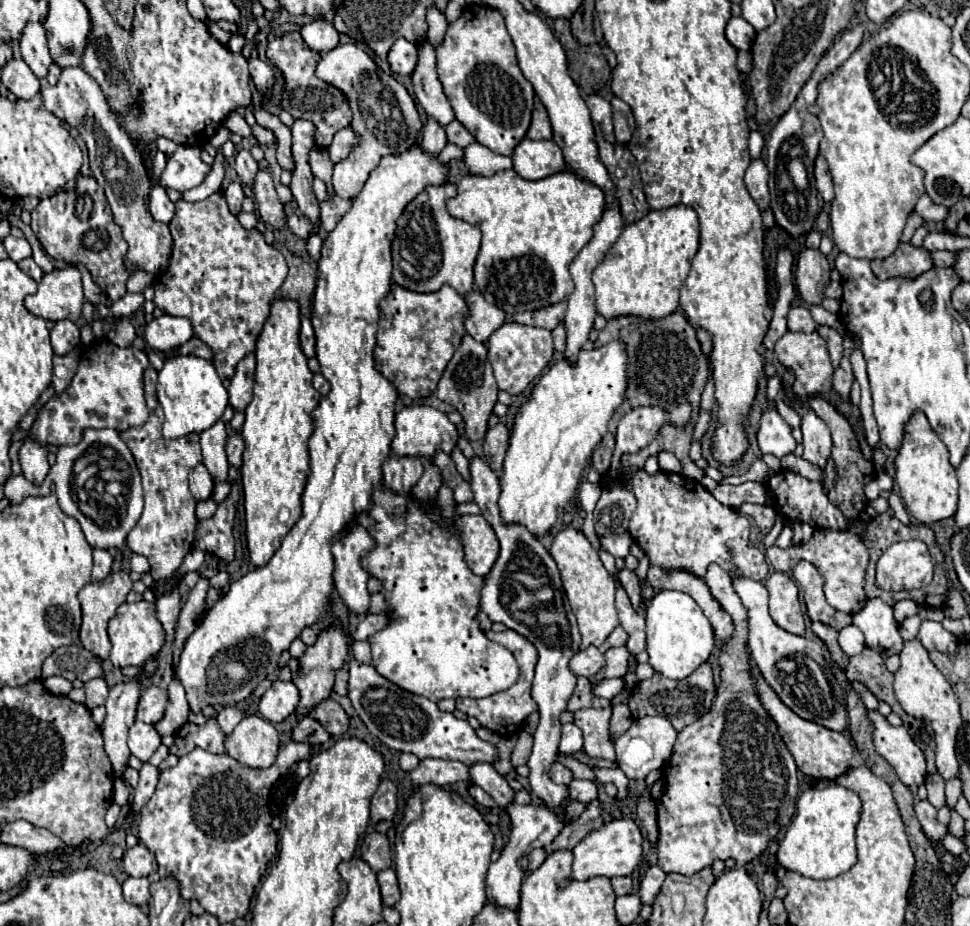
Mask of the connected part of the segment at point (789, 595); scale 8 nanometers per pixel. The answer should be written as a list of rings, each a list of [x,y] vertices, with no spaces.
[[[772,572],[766,580],[770,594],[770,616],[772,620],[790,634],[804,636],[806,624],[800,610],[798,588],[794,580],[784,572]]]

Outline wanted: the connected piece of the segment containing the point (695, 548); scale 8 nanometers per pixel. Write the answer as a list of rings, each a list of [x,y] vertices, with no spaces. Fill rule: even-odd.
[[[616,454],[612,470],[604,478],[604,486],[622,486],[634,492],[638,506],[630,520],[628,532],[650,558],[650,566],[658,566],[664,572],[684,570],[704,578],[710,564],[720,564],[720,568],[724,568],[732,578],[748,576],[756,582],[766,580],[768,564],[764,554],[758,548],[748,546],[748,520],[736,510],[720,504],[700,482],[682,474],[666,472],[648,476],[644,470],[636,472],[634,478],[622,480],[620,458]]]

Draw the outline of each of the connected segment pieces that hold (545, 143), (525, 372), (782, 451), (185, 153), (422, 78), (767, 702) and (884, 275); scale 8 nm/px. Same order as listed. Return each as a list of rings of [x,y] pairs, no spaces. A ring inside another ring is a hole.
[[[524,138],[512,152],[514,172],[524,180],[542,180],[564,168],[562,150],[554,140],[528,140]]]
[[[514,322],[500,326],[488,338],[486,346],[488,346],[488,360],[494,368],[496,384],[500,390],[508,392],[510,396],[522,394],[550,364],[552,352],[554,352],[550,330],[536,328],[536,326],[522,326],[522,324],[514,324]]]
[[[768,408],[762,414],[757,432],[757,442],[762,454],[772,454],[776,458],[792,454],[796,448],[796,440],[792,436],[790,426],[774,408]]]
[[[180,146],[168,158],[168,164],[160,176],[160,182],[164,184],[164,188],[176,188],[184,192],[202,184],[208,172],[210,172],[210,166],[206,166],[200,160],[198,146]]]
[[[424,42],[418,46],[418,64],[412,72],[412,86],[416,86],[416,100],[426,110],[426,114],[446,128],[456,116],[446,100],[442,86],[436,76],[436,56],[432,44]]]
[[[752,668],[752,670],[754,670],[754,676],[756,676],[756,680],[758,680],[760,700],[762,700],[764,708],[768,710],[768,714],[776,720],[778,730],[780,730],[780,734],[782,734],[782,740],[784,740],[786,748],[792,752],[792,756],[794,756],[794,760],[796,760],[796,766],[798,766],[804,774],[808,774],[808,776],[812,776],[812,778],[816,778],[816,780],[836,780],[836,778],[840,778],[844,772],[848,772],[848,770],[852,768],[852,758],[854,758],[854,754],[856,754],[854,744],[852,744],[844,734],[840,734],[840,732],[832,732],[832,730],[824,728],[824,726],[818,726],[818,724],[814,724],[814,722],[808,722],[808,720],[802,720],[800,716],[796,716],[790,708],[786,708],[786,706],[780,702],[780,698],[778,698],[778,696],[774,694],[774,690],[766,684],[766,680],[758,674],[758,670],[756,670],[756,668]]]
[[[900,244],[896,252],[884,260],[872,260],[872,272],[880,280],[908,276],[914,280],[916,276],[928,272],[932,268],[930,254],[924,248],[914,248],[910,244]]]

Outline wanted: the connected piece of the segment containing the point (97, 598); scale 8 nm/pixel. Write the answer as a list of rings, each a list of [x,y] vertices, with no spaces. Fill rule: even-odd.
[[[118,570],[108,574],[104,580],[100,580],[100,584],[86,584],[80,594],[80,606],[82,606],[82,628],[80,628],[80,642],[84,644],[86,650],[90,650],[94,656],[98,658],[108,658],[110,652],[110,638],[106,634],[108,628],[108,620],[112,620],[112,616],[116,616],[116,610],[120,604],[126,602],[126,594],[132,590],[132,580],[128,576],[126,570]]]

